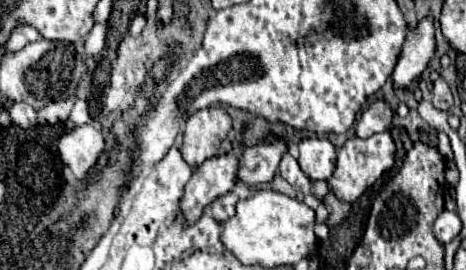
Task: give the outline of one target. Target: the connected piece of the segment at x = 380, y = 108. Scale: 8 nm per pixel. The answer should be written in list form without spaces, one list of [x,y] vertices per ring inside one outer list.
[[[376,100],[362,112],[362,118],[356,124],[356,136],[370,138],[376,132],[386,132],[390,128],[390,122],[392,122],[392,110],[384,100]]]

